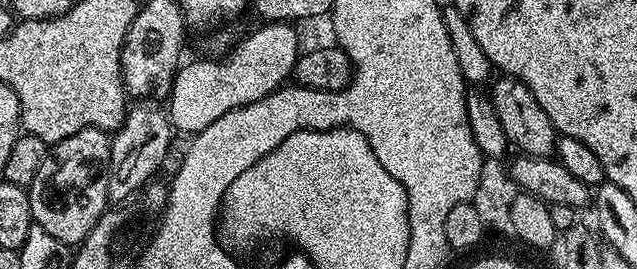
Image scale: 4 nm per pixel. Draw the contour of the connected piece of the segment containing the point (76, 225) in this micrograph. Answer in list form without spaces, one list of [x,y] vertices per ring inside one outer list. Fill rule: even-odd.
[[[85,128],[72,138],[64,138],[59,144],[47,151],[44,162],[40,162],[40,170],[36,170],[36,178],[28,185],[32,218],[37,227],[48,230],[52,238],[56,238],[67,246],[77,246],[82,239],[96,226],[96,222],[106,213],[108,207],[108,174],[110,173],[111,137],[99,128]]]

